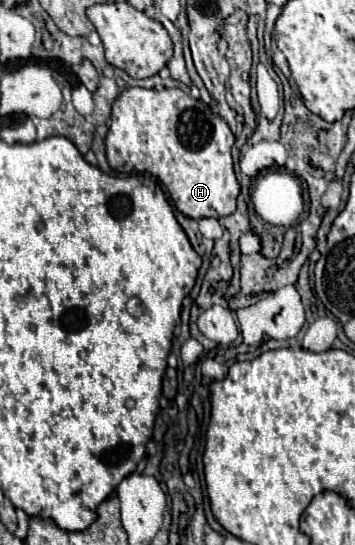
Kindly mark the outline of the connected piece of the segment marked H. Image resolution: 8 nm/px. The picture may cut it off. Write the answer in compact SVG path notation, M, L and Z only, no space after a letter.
M126 88L112 106L110 128L104 138L104 144L106 144L106 158L112 170L116 170L118 174L150 172L166 186L170 198L174 200L176 208L182 214L200 220L200 218L230 216L236 210L240 184L236 180L230 156L234 134L218 114L212 114L208 104L190 98L180 88L162 88L162 90Z

